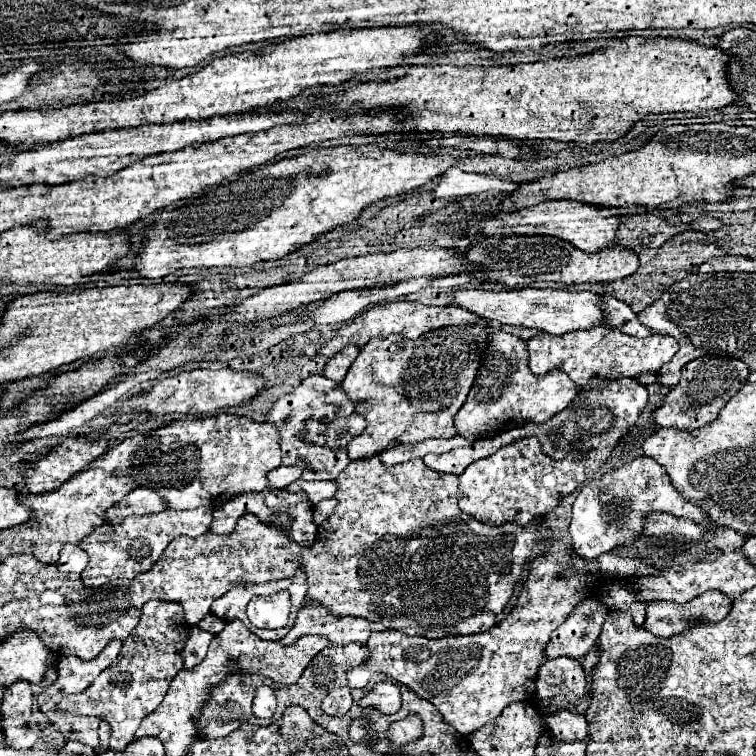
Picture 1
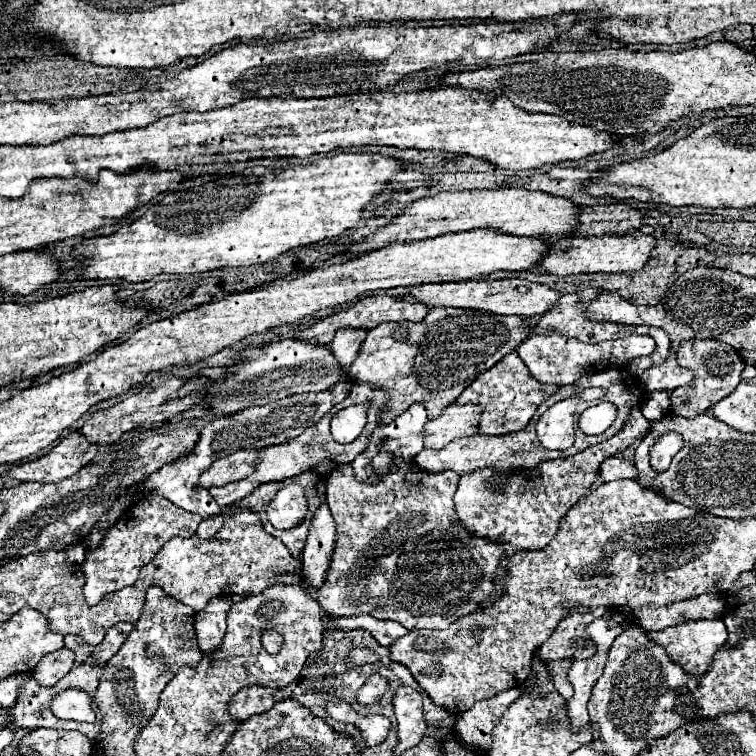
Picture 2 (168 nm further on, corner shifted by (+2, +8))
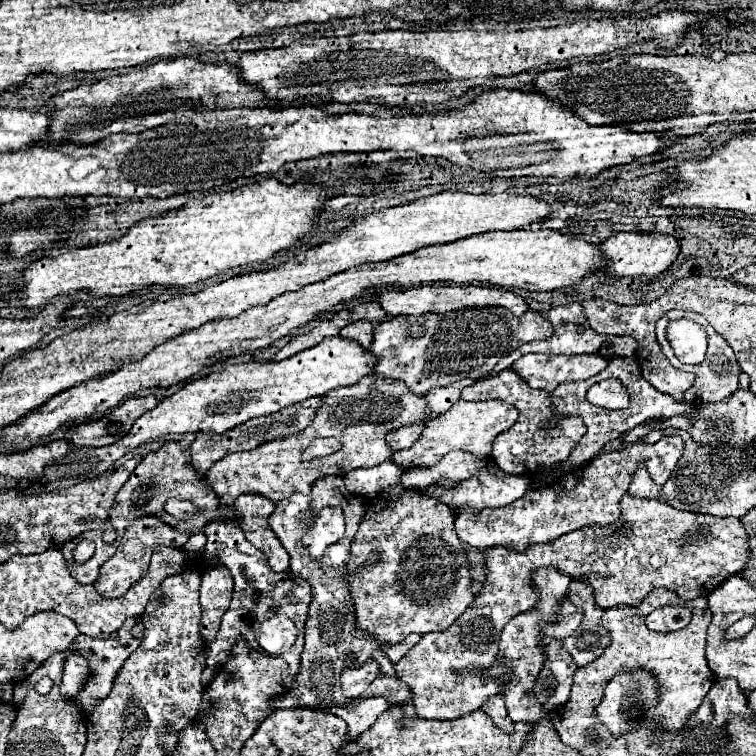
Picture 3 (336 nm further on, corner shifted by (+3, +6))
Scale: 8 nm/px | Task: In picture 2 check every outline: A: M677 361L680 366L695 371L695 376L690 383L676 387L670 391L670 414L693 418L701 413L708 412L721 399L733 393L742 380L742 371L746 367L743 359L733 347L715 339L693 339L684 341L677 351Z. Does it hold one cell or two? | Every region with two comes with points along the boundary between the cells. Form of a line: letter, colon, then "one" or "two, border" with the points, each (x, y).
A: one

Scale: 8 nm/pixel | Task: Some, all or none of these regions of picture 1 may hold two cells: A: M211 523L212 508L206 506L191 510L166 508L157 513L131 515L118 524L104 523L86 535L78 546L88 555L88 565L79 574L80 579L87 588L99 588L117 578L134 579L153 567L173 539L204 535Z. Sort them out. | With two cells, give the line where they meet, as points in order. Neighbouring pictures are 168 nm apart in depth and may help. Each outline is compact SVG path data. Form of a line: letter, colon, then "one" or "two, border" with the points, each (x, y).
A: one

